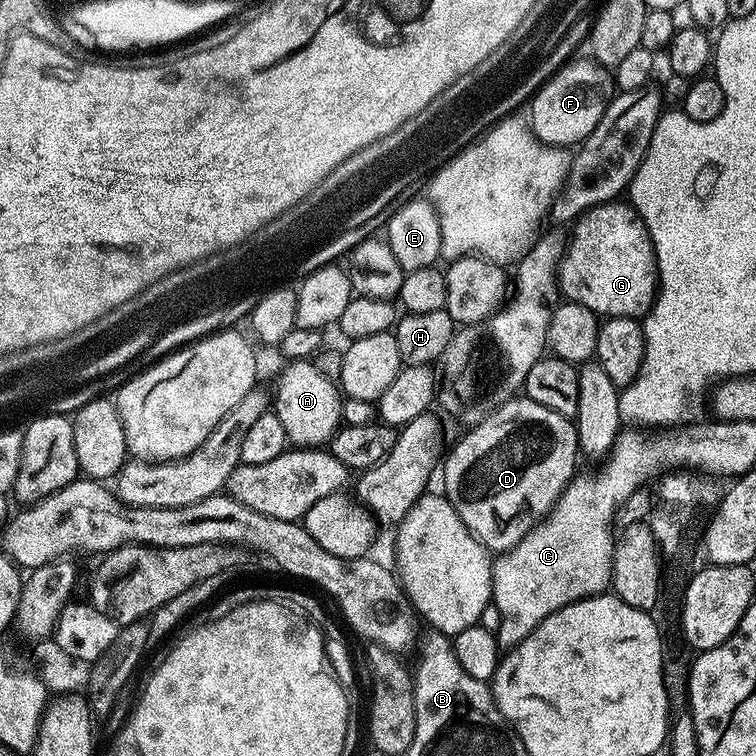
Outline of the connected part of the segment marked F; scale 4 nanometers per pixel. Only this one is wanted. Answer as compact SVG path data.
M591 58L573 59L557 67L531 97L532 133L544 144L579 146L598 125L613 97L614 76L609 69Z

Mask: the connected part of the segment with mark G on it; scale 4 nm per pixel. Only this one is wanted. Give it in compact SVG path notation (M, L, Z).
M604 203L591 208L571 225L572 236L570 232L570 239L559 265L559 291L565 301L580 303L600 318L609 316L643 318L651 310L658 291L656 251L639 212L631 203L620 203Z

